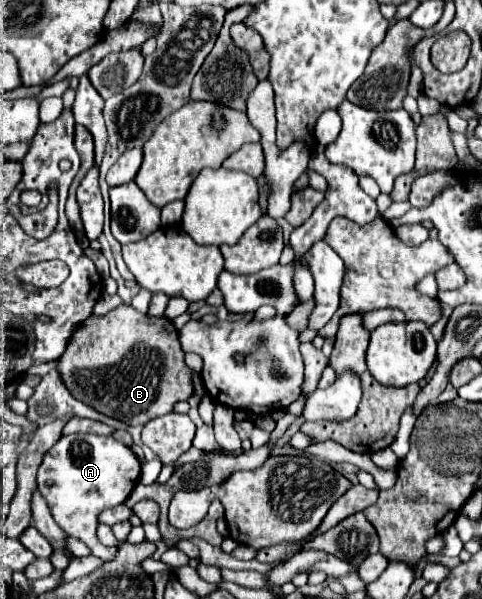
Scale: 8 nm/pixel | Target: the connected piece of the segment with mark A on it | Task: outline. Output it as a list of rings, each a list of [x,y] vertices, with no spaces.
[[[73,433],[63,435],[55,447],[51,447],[43,463],[37,471],[37,485],[41,495],[47,499],[47,505],[53,513],[55,523],[76,539],[81,539],[93,557],[103,561],[111,561],[117,552],[117,547],[101,545],[95,529],[97,529],[97,515],[103,509],[121,505],[137,485],[141,475],[141,463],[135,453],[115,441],[113,437],[101,437],[93,433]]]

